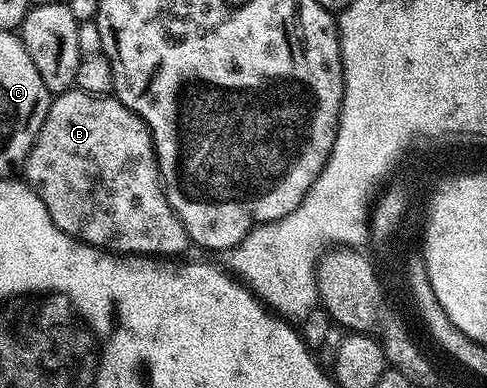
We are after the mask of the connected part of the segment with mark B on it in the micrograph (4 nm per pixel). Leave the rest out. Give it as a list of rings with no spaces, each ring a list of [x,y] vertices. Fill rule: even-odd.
[[[79,89],[68,90],[66,94],[56,95],[50,101],[49,111],[43,120],[40,132],[33,142],[31,152],[23,167],[24,181],[43,200],[43,208],[47,208],[47,216],[55,220],[55,224],[64,234],[87,242],[90,246],[99,246],[102,250],[111,250],[118,254],[139,254],[142,256],[181,256],[185,249],[190,249],[189,233],[183,228],[179,216],[171,208],[165,195],[166,189],[161,180],[161,170],[157,166],[157,153],[153,151],[153,137],[147,124],[138,114],[131,112],[115,96],[88,94]]]

